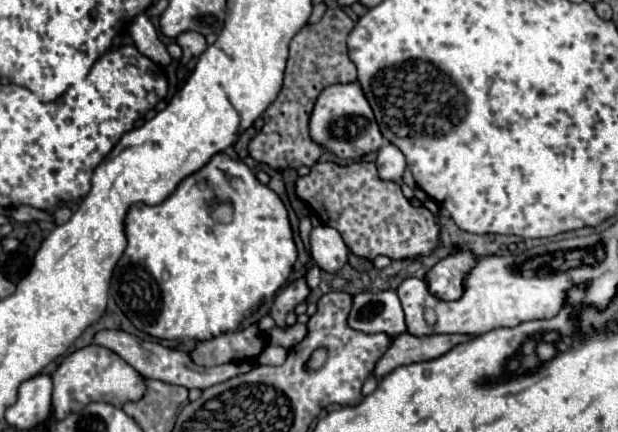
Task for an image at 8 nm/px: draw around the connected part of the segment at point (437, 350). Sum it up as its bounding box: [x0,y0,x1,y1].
[373,334,467,378]

